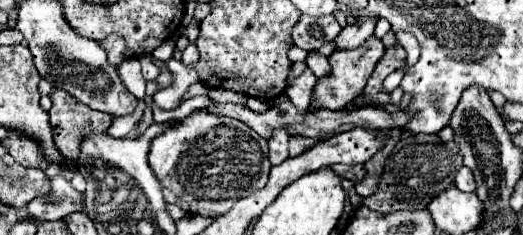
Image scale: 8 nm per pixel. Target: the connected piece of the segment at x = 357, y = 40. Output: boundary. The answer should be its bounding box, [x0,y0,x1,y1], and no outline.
[335,17,377,49]

